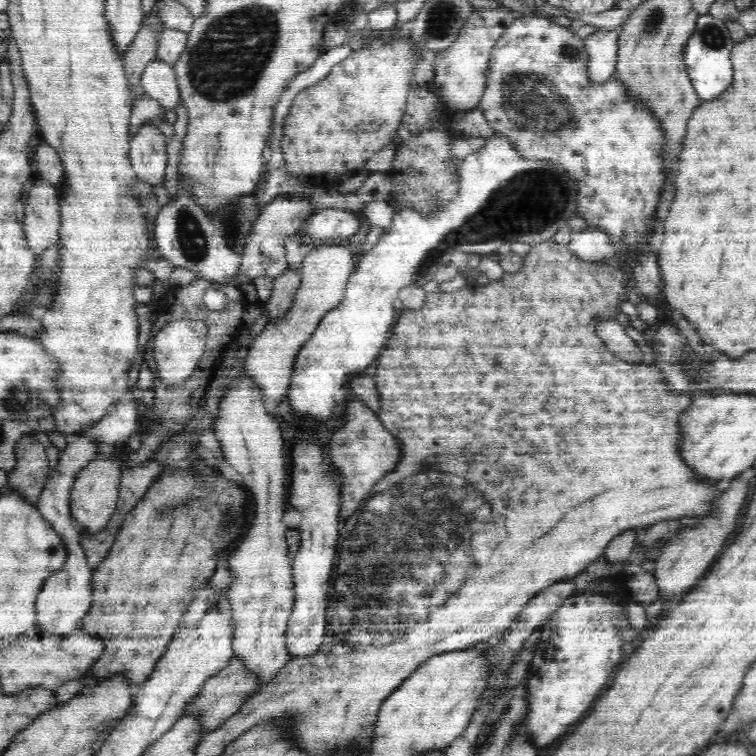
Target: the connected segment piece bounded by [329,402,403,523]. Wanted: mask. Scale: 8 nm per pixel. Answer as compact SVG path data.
M363 402L348 404L342 426L329 444L330 457L336 461L337 468L341 469L342 477L345 478L340 512L341 523L344 523L373 494L374 486L397 467L403 455L402 448L397 436L390 433L373 409Z

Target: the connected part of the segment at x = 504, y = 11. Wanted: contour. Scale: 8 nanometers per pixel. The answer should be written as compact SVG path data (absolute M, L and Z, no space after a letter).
M505 7L479 9L478 12L470 14L456 42L448 50L436 54L436 80L427 88L430 92L442 96L444 100L442 108L446 112L458 114L478 106L486 86L491 49L498 42L507 25L518 16L517 12Z

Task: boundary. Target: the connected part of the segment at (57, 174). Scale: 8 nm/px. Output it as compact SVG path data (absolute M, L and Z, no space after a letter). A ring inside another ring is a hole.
M38 143L36 152L33 152L31 169L40 176L41 180L52 185L62 186L65 183L63 166L59 155L50 145Z

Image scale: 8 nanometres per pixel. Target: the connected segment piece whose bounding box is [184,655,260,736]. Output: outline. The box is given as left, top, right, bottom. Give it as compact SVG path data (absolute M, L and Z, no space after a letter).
M233 655L227 661L226 668L222 668L222 670L218 671L218 674L205 682L202 691L198 692L199 698L192 705L186 706L184 715L200 711L204 715L202 729L204 729L205 736L208 731L214 732L214 730L218 730L228 718L237 713L253 696L252 694L256 692L258 686L260 686L260 675L256 671L252 671L244 659Z

